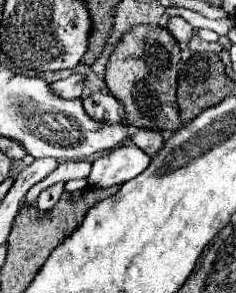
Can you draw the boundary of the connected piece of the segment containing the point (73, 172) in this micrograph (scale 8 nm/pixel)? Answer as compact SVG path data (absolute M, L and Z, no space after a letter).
M65 161L65 163L59 163L59 167L57 167L51 175L47 175L43 181L39 181L35 187L29 189L29 193L27 193L27 197L23 199L21 205L33 205L33 203L37 201L39 193L41 193L43 189L47 189L49 185L55 185L55 183L59 183L59 181L67 183L69 179L87 178L90 171L91 163L88 161Z

